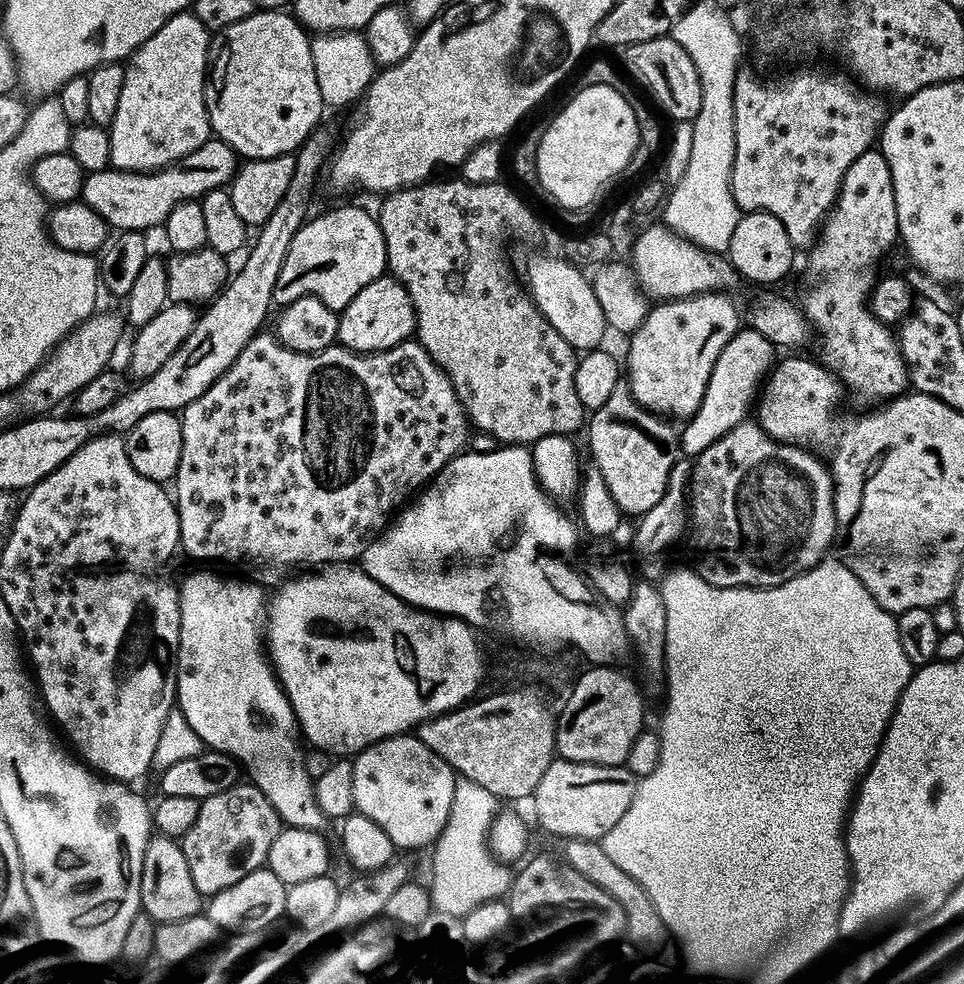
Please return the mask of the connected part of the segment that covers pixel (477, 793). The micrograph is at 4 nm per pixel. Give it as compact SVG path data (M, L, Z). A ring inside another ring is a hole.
M470 776L457 777L453 781L451 808L448 811L447 824L432 847L431 882L434 906L444 908L462 908L469 910L491 901L490 875L492 869L485 855L485 843L480 832L485 831L488 816L497 801L497 793L489 786Z

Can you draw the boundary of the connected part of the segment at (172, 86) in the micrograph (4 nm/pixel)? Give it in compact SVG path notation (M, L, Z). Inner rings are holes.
M185 10L170 17L159 30L154 34L150 34L150 38L146 38L146 42L142 42L142 46L138 46L135 52L128 57L124 69L122 90L118 99L117 113L114 114L113 122L108 133L108 137L110 138L110 154L112 155L113 161L119 167L148 169L156 165L169 163L175 160L176 157L189 153L190 150L198 150L198 146L205 144L213 135L212 127L208 121L206 102L204 101L206 77L210 72L210 39L208 40L208 36L210 36L210 30L207 26L191 11Z

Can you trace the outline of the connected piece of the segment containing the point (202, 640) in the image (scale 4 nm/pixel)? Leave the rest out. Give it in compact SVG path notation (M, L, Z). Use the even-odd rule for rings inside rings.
M198 568L185 578L180 588L178 586L174 652L175 676L176 670L178 672L176 704L205 747L233 752L244 762L251 783L273 801L286 826L325 831L328 821L313 803L313 780L308 778L303 767L304 751L294 724L294 714L279 692L261 651L261 622L266 614L267 597L265 589L256 584L259 583L210 568Z

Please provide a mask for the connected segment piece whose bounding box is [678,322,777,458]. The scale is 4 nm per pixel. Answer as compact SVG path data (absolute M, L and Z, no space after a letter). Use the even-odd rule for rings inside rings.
M743 322L737 323L737 328L735 325L729 331L728 337L722 342L714 358L710 386L700 411L700 417L679 433L678 452L679 455L681 452L681 457L691 456L694 450L698 450L703 443L711 439L720 428L725 428L730 422L738 419L743 412L753 407L752 399L755 396L757 399L758 389L765 383L766 377L777 363L776 344L777 341L773 336L762 330L754 330L754 326L746 326ZM756 387L758 387L757 392Z

